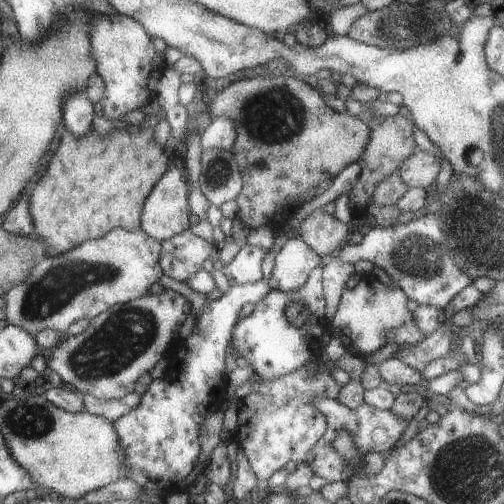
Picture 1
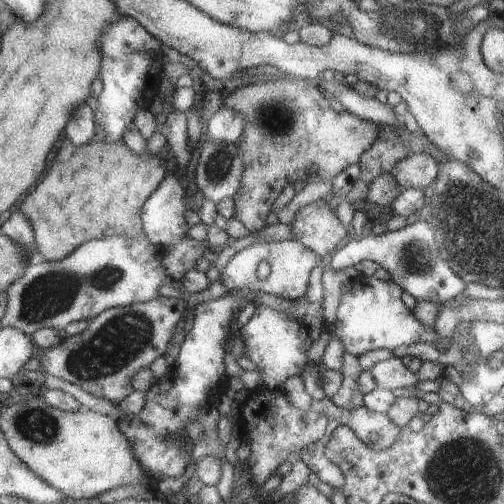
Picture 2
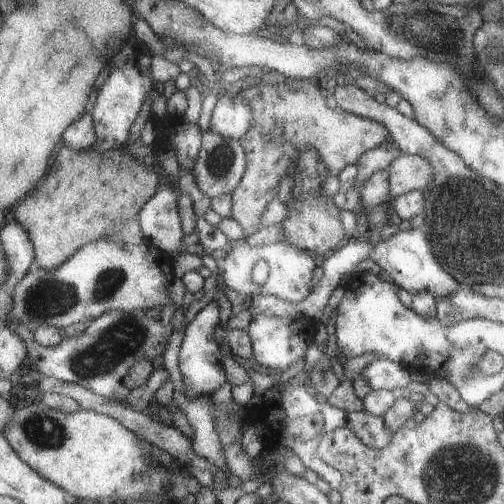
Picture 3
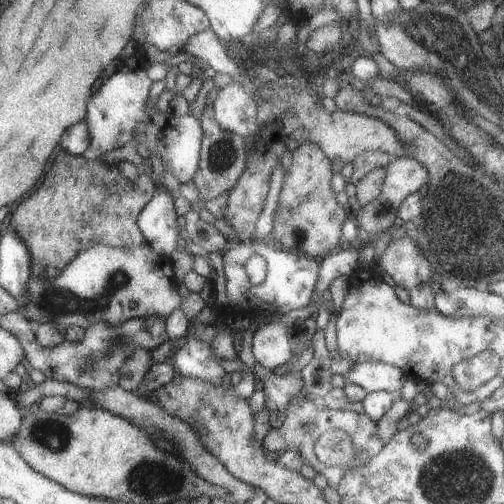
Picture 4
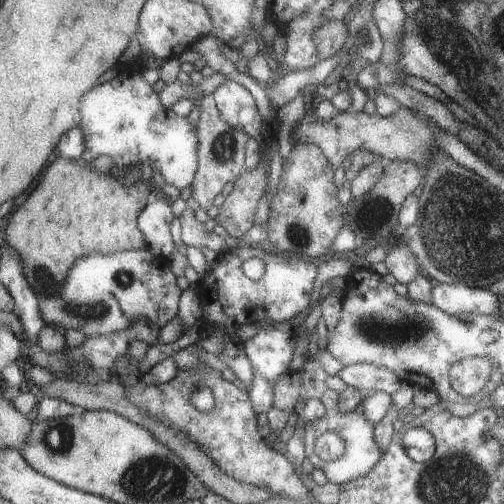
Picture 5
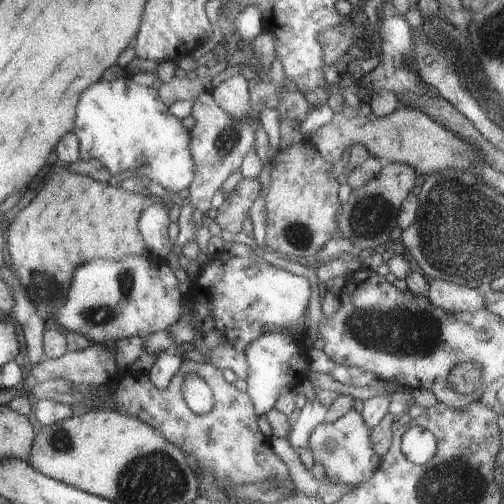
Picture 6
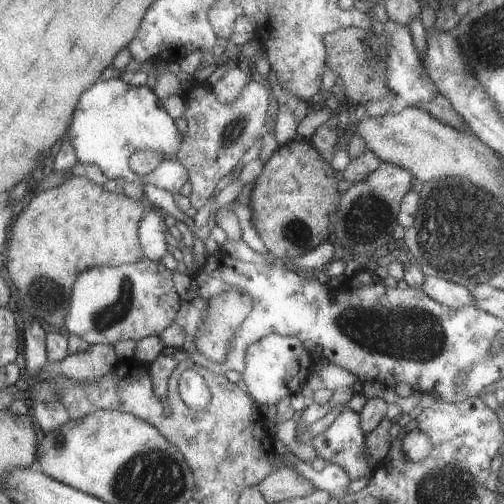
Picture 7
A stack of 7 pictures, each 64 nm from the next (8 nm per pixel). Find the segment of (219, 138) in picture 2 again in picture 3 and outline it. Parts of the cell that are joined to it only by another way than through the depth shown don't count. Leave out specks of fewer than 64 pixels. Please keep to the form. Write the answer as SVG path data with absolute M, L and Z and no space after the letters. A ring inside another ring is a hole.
M223 90L211 116L211 128L225 138L239 140L251 128L249 122L251 110L247 108L247 104L239 102L237 96L231 98L231 94Z

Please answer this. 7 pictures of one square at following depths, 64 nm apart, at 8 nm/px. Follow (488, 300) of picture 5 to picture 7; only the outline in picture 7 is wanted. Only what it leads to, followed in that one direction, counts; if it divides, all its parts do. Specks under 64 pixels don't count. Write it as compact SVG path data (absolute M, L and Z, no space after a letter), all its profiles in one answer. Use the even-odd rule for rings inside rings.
M425 276L419 290L425 292L433 302L439 302L441 306L447 306L451 310L471 308L475 304L475 300L471 296L471 290L467 286L461 286L461 284L455 284L455 282L447 282L443 278Z

